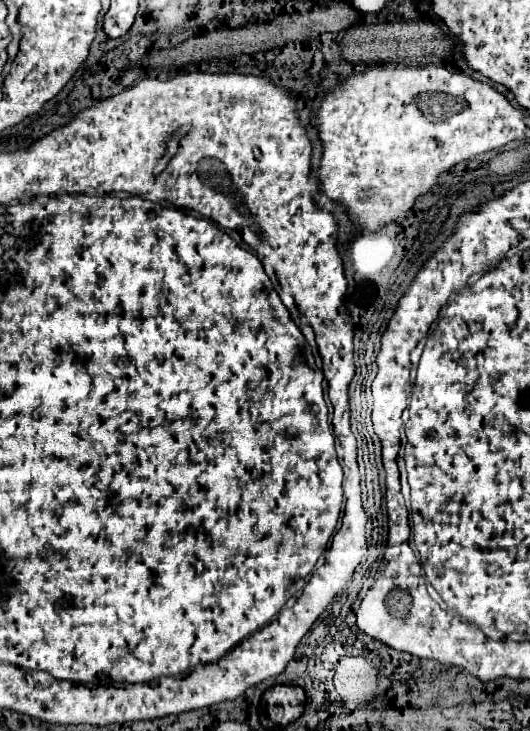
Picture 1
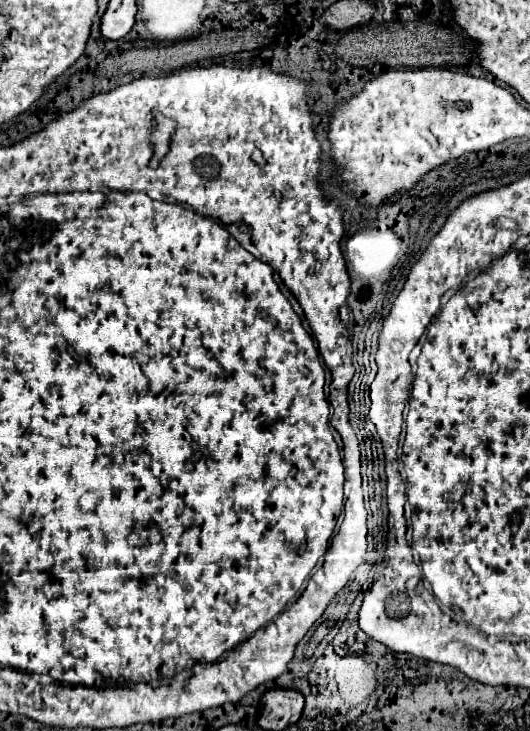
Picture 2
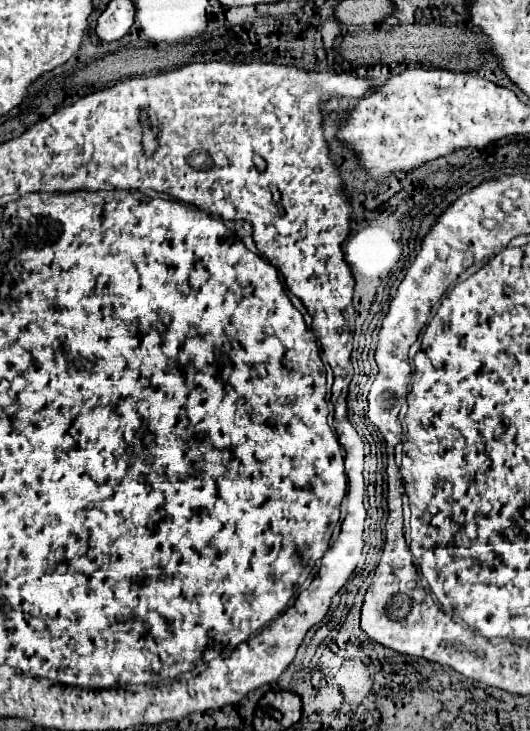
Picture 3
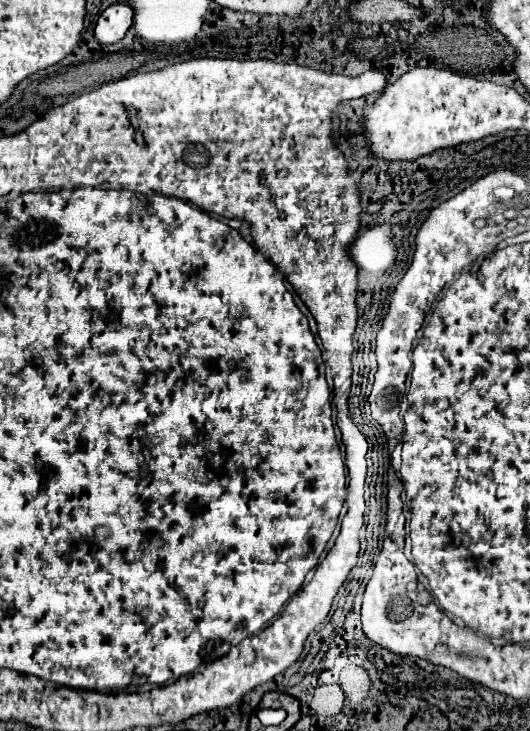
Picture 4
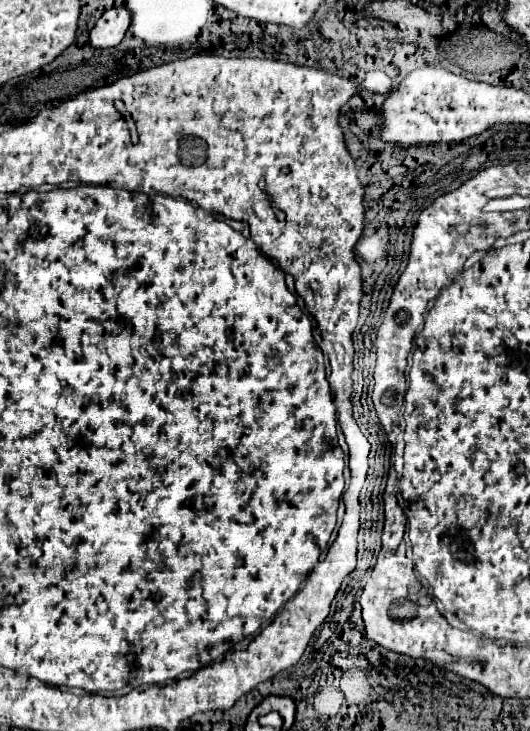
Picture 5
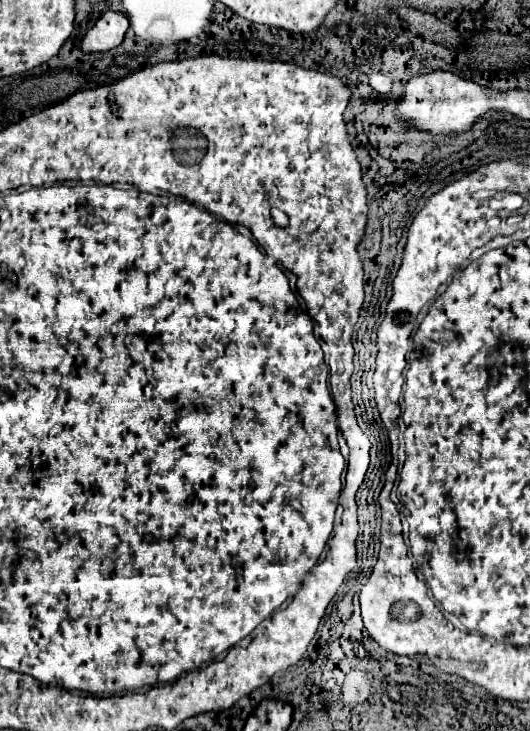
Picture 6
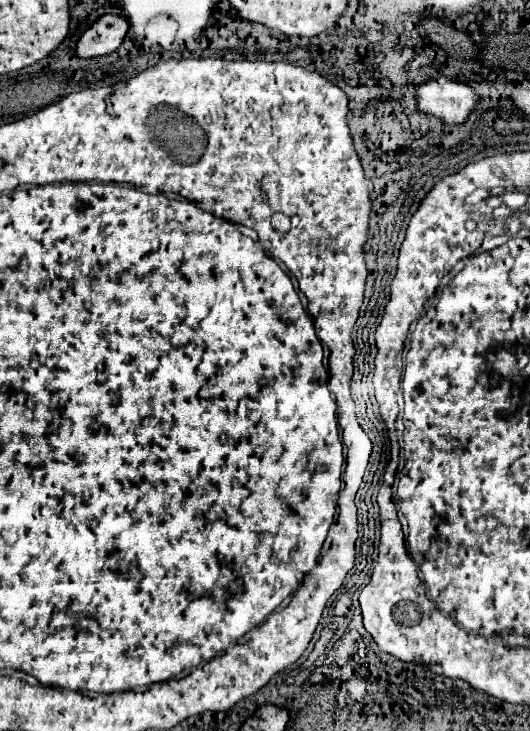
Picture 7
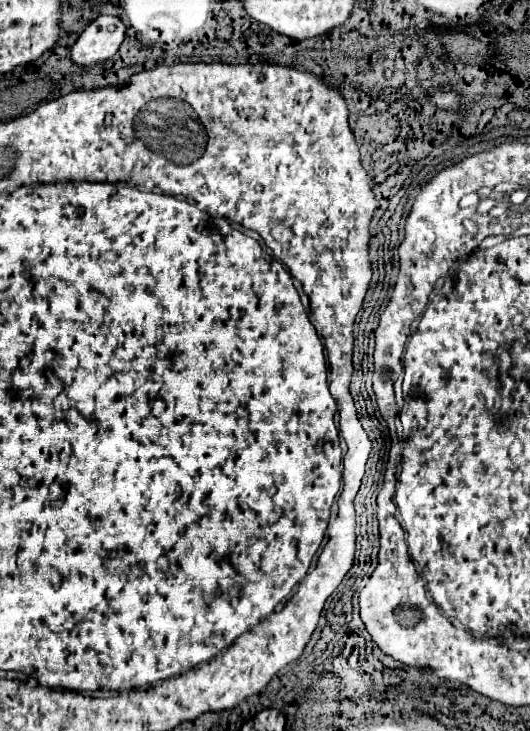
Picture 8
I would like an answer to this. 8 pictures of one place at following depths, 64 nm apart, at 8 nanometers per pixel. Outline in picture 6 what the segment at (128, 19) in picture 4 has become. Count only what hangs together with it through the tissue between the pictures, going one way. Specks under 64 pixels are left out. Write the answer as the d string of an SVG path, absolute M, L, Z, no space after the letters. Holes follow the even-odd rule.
M104 12L100 20L82 38L84 52L106 52L122 44L128 30L128 18L122 12Z

